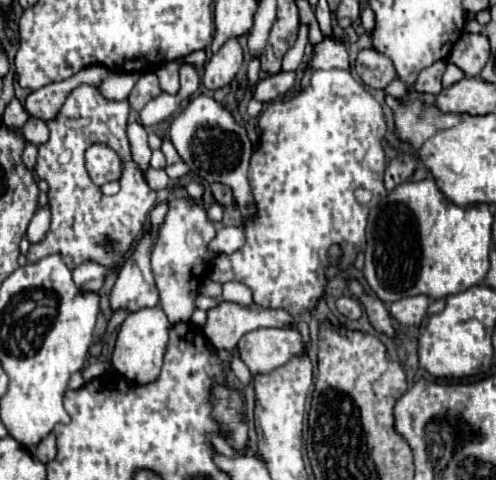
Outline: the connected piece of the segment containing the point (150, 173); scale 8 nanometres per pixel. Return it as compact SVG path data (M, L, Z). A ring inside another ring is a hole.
M147 168L145 170L145 178L147 178L147 182L149 182L149 186L153 190L161 190L161 188L165 188L169 184L169 176L161 168L159 170L157 168Z

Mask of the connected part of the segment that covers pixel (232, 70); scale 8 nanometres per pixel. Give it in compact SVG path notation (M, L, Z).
M229 38L221 46L221 50L217 54L213 54L211 60L205 64L203 84L209 90L217 90L217 88L231 84L243 66L243 58L245 56L243 56L243 50L241 50L241 44L237 42L237 38Z

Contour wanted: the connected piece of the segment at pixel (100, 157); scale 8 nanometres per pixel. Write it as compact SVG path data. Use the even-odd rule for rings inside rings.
M95 144L85 152L85 160L89 176L97 186L103 186L109 180L119 180L123 162L113 150L105 150L105 146Z

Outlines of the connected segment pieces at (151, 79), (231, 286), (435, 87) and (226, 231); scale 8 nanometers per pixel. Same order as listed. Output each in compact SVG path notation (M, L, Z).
M143 74L139 76L137 84L133 86L131 94L129 94L129 104L135 112L139 112L151 98L159 96L161 88L159 88L159 80L155 74Z
M227 282L227 284L223 284L223 296L221 296L221 300L235 302L235 304L243 304L243 306L251 306L253 304L253 294L243 284Z
M439 60L439 62L431 64L429 68L425 68L425 70L419 74L417 82L415 82L415 90L417 90L417 92L439 94L441 88L443 88L443 86L441 86L441 76L443 76L443 72L445 72L445 66L447 66L447 62Z
M223 226L223 228L219 228L219 232L209 248L213 252L233 252L233 250L241 248L243 242L245 242L243 226Z

